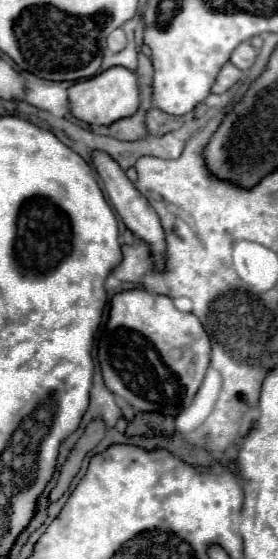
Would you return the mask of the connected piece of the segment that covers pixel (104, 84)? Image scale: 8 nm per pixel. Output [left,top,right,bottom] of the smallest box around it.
[68,67,140,125]

